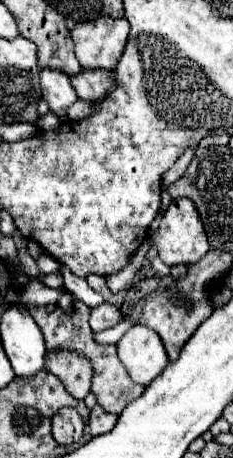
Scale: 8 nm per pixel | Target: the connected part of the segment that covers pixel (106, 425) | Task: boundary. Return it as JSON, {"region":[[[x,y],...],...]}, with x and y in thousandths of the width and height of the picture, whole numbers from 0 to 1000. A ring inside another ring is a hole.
{"region":[[[425,884],[391,897],[391,910],[382,910],[382,932],[391,932],[391,950],[442,950],[459,941],[476,941],[502,924],[502,906],[485,902],[451,902]]]}

